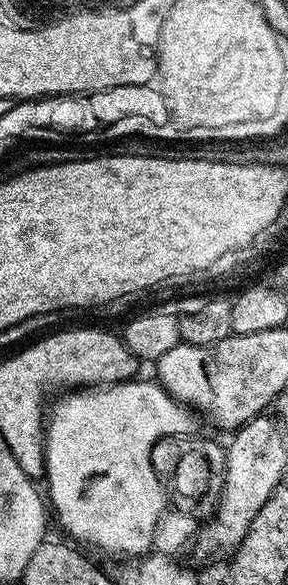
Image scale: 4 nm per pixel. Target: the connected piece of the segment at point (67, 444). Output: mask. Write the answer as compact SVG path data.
M128 380L126 382L113 382L104 385L102 388L75 388L64 393L55 402L55 407L50 407L49 417L45 422L45 494L49 499L50 509L59 517L59 522L76 538L74 541L88 542L91 546L96 546L99 550L104 550L107 554L124 554L127 560L135 560L146 555L152 549L155 541L155 529L157 524L163 519L163 515L169 506L169 495L164 483L159 483L159 478L155 475L155 466L151 463L151 449L155 446L155 441L162 434L183 434L191 436L196 433L200 419L196 411L190 406L184 406L182 402L176 402L158 381L139 382L140 380Z

